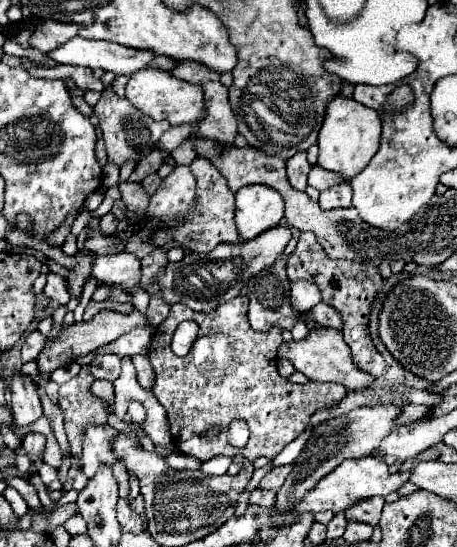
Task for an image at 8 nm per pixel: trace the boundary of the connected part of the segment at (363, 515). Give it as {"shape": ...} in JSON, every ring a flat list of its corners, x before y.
{"shape":[[384,497,362,499,362,503,354,503,354,507,348,507,344,515,348,521,364,521,368,525,378,525,382,507,384,507]]}

